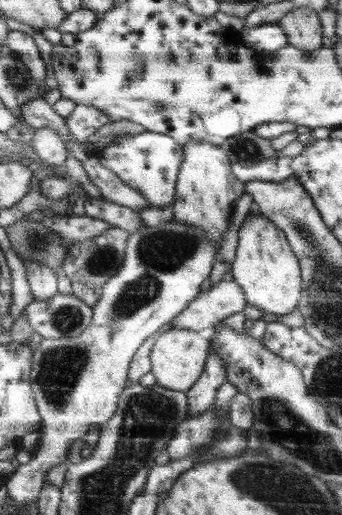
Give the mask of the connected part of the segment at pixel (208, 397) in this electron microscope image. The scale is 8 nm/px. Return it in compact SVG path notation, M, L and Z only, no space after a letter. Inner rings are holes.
M210 352L201 376L194 386L186 392L188 397L187 416L200 415L211 410L217 397L218 389L226 381L224 363L216 352Z

